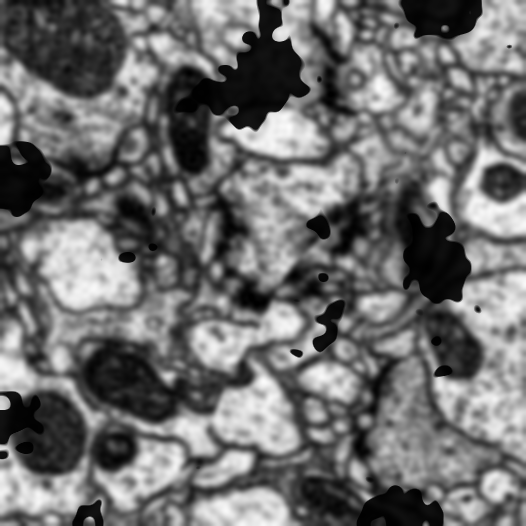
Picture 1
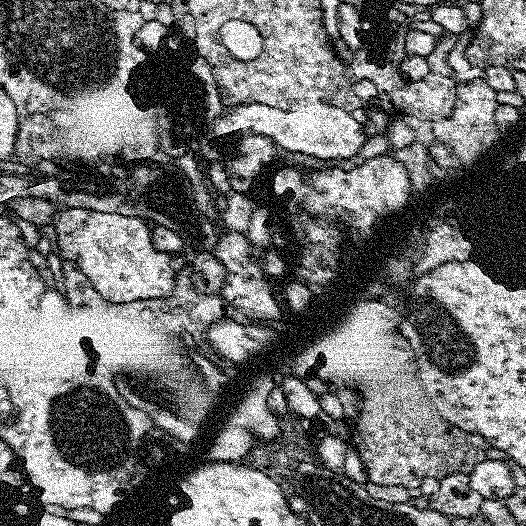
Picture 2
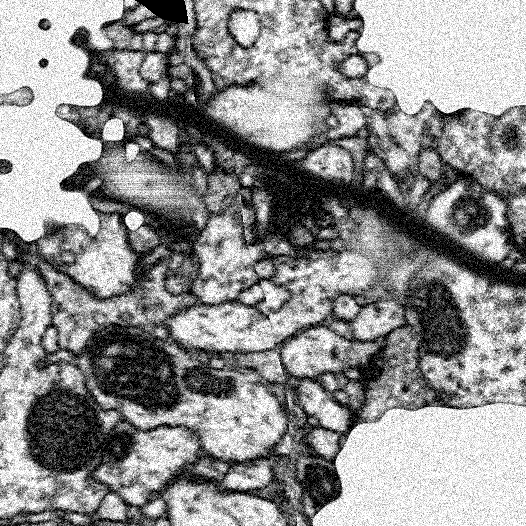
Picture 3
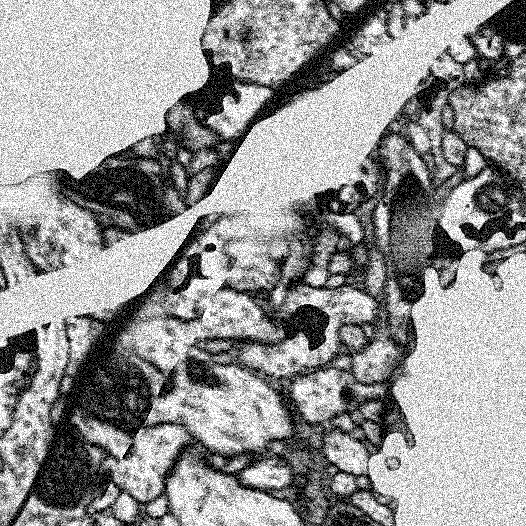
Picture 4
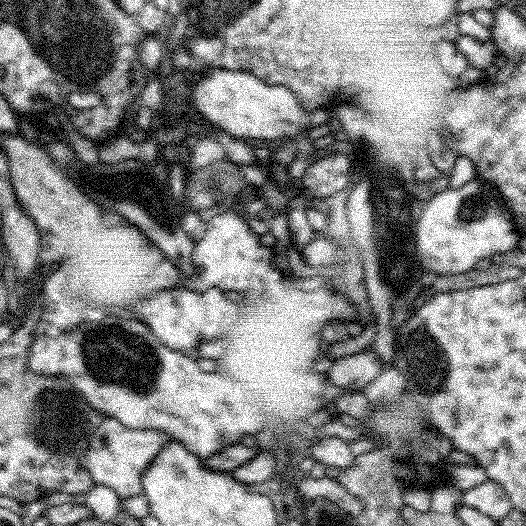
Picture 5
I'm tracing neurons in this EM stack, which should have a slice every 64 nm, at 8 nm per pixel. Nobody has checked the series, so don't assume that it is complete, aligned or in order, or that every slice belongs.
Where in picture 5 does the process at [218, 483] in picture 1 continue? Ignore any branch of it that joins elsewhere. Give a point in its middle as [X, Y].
[260, 470]

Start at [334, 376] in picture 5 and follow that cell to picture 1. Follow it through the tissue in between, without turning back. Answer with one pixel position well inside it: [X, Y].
[401, 344]

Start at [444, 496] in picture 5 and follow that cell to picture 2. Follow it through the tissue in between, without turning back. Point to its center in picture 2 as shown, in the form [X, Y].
[456, 497]

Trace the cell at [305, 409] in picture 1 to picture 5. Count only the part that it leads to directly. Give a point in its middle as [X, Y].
[331, 451]

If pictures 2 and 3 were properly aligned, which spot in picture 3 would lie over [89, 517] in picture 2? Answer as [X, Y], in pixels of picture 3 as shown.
[60, 518]

